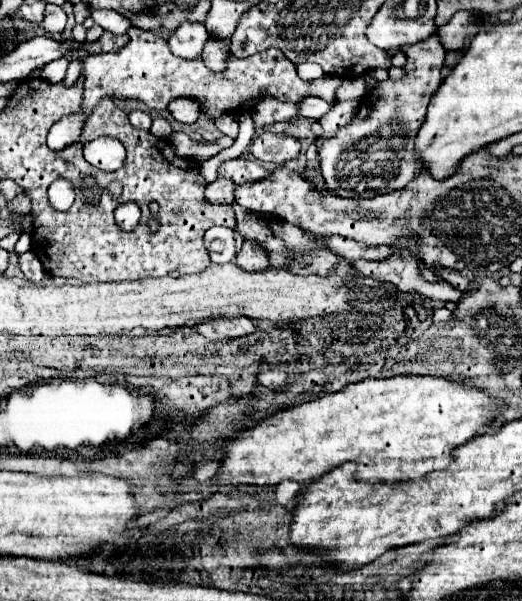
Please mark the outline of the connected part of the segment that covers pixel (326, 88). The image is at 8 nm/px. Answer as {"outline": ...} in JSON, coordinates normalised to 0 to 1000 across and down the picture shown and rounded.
{"outline":[[[262,45],[247,48],[247,72],[224,88],[190,88],[190,92],[167,92],[155,98],[159,115],[159,175],[148,188],[125,191],[113,198],[90,225],[90,241],[102,251],[117,251],[121,245],[132,245],[136,238],[148,238],[155,231],[159,205],[167,201],[167,191],[190,175],[190,165],[220,161],[236,168],[274,168],[285,181],[308,185],[324,175],[324,168],[339,161],[366,161],[381,171],[397,171],[397,195],[408,198],[427,188],[450,188],[466,181],[477,168],[489,168],[496,161],[496,151],[511,151],[511,158],[531,161],[534,168],[557,168],[569,171],[588,158],[603,158],[642,175],[642,155],[657,133],[642,125],[621,125],[600,136],[588,138],[573,131],[565,108],[534,85],[534,82],[511,82],[504,88],[481,92],[473,98],[439,95],[435,98],[435,118],[408,121],[393,111],[389,98],[377,95],[370,101],[335,95],[320,68],[293,58],[289,52],[270,52]]]}

